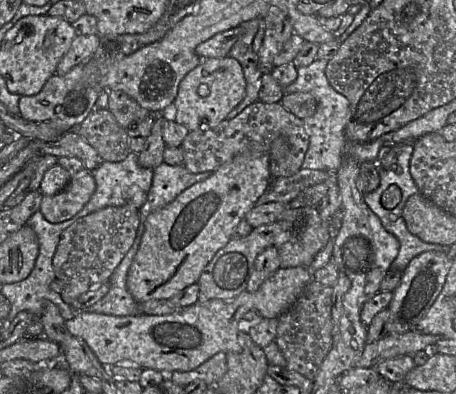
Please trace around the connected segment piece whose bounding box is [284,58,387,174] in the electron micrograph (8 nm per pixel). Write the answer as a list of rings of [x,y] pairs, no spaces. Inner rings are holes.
[[[316,58],[309,66],[297,68],[296,80],[284,88],[284,93],[309,92],[317,100],[315,113],[303,119],[304,128],[309,136],[309,146],[301,168],[325,170],[335,174],[346,157],[359,163],[374,162],[387,140],[378,138],[368,142],[351,142],[347,139],[346,125],[350,120],[350,104],[344,95],[330,85],[325,73],[327,62]]]

